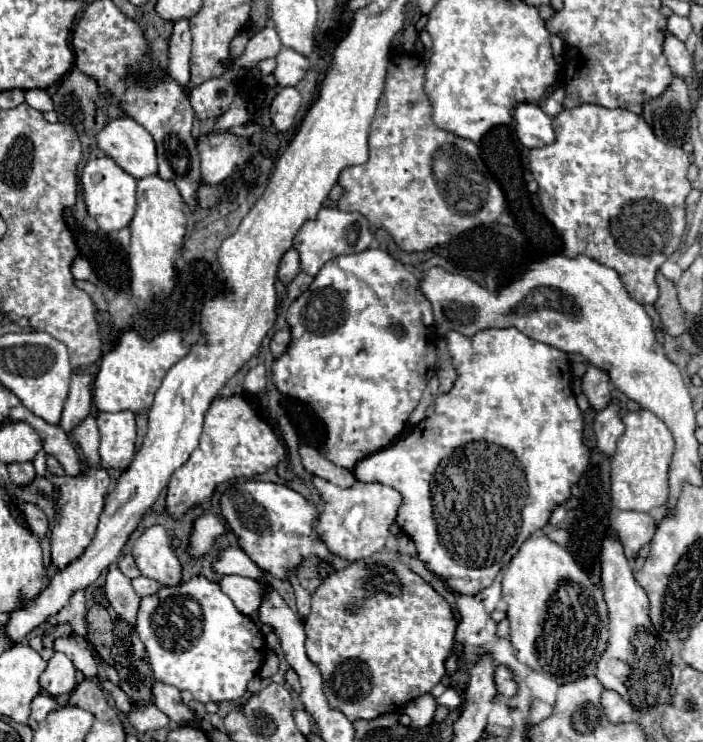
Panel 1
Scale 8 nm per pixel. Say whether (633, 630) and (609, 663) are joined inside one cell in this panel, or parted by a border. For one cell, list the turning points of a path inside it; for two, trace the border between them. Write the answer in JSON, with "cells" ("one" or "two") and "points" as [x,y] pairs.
{"cells":"one","points":[[608,658]]}

